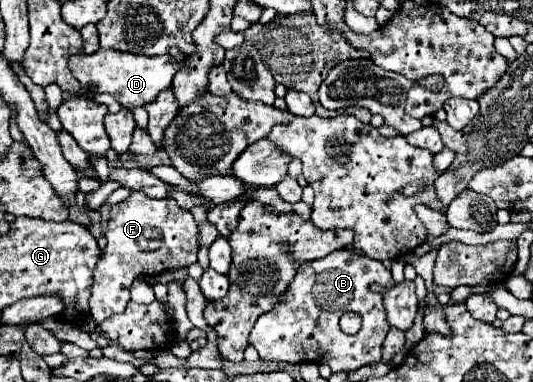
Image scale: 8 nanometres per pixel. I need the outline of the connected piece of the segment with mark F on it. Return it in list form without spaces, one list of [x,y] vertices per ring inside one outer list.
[[[133,192],[121,204],[111,206],[107,224],[107,246],[93,270],[91,286],[91,318],[101,324],[111,314],[125,310],[129,302],[129,286],[139,276],[157,276],[163,270],[185,268],[197,262],[199,226],[189,210],[177,206],[173,198],[155,200],[143,192]]]

